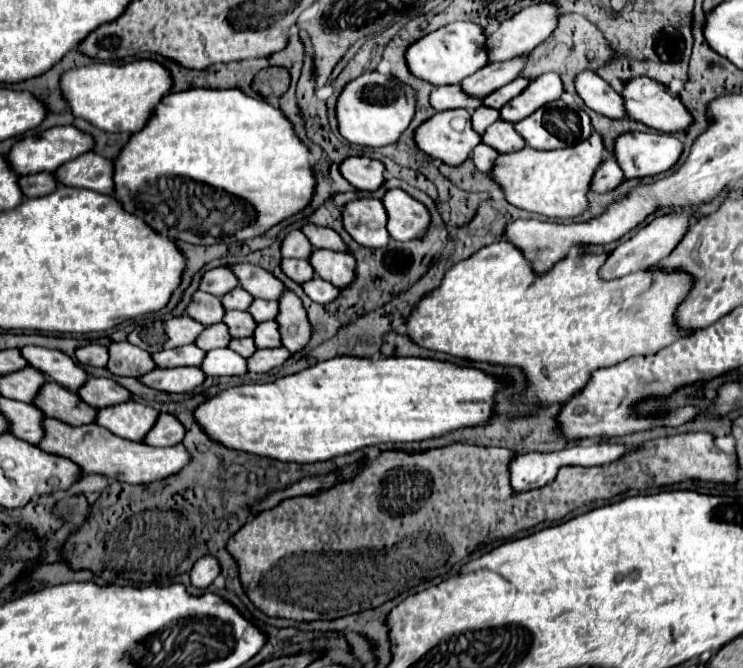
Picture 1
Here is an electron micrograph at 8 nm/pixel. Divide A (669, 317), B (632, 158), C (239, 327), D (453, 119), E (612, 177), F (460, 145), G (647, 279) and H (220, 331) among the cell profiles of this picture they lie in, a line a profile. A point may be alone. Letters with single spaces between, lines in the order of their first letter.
A G
B
C
D F
E
H

